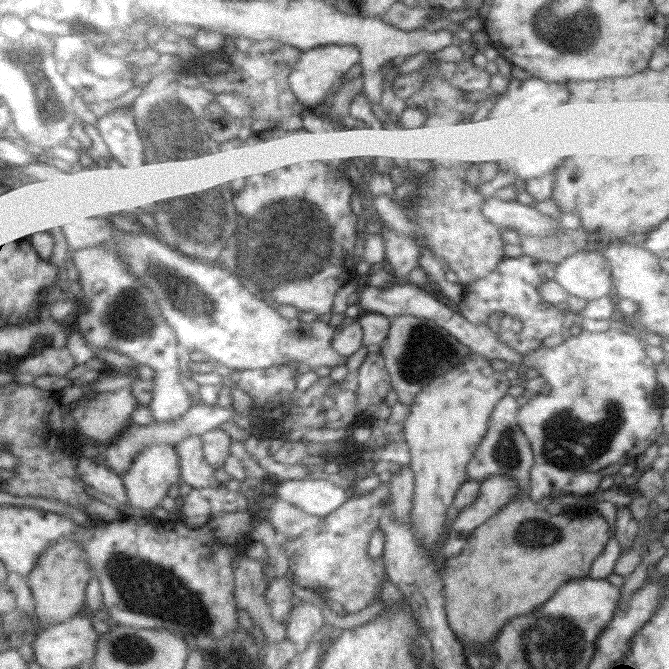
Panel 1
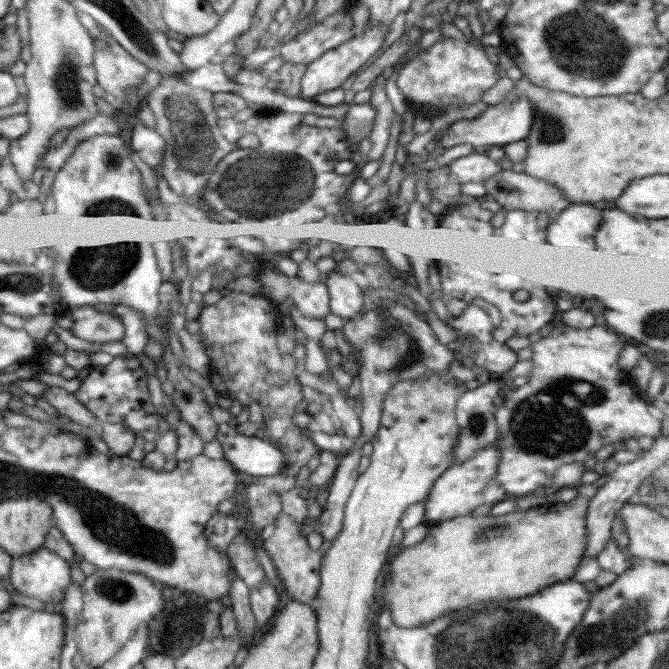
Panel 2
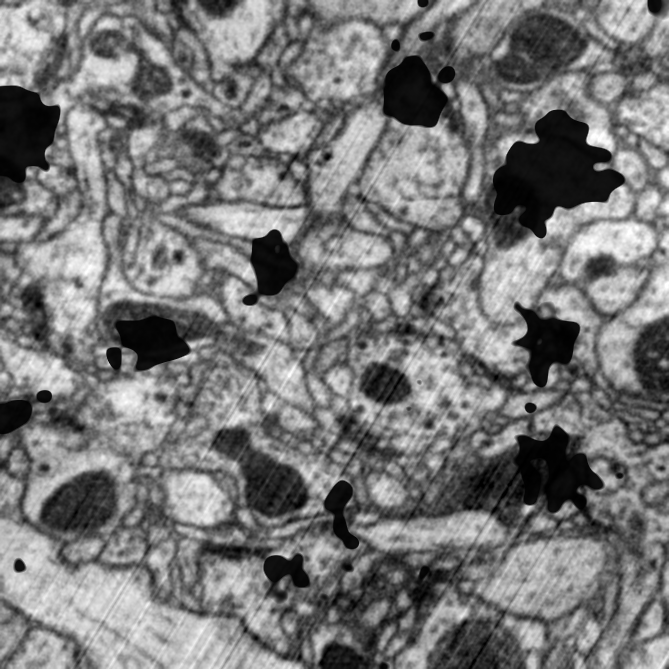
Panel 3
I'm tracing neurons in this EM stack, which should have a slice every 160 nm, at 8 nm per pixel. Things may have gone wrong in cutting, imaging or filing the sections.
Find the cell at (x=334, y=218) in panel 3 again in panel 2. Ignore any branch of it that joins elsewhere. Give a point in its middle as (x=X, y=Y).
(x=475, y=167)

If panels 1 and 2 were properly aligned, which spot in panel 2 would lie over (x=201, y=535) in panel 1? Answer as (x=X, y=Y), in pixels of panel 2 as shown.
(x=170, y=476)

